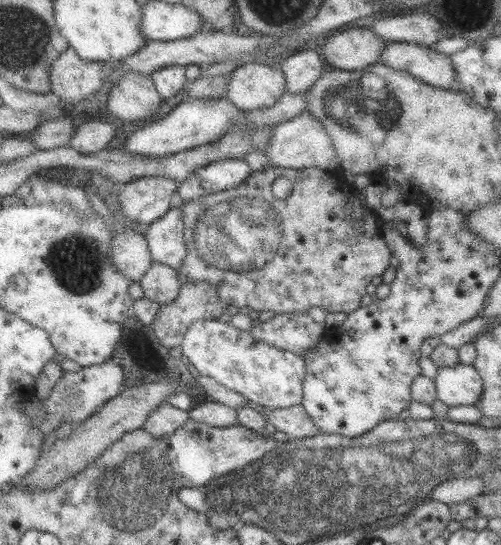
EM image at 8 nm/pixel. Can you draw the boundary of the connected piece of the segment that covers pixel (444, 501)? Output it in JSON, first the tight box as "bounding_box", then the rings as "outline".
{"bounding_box":[430,475,484,506],"outline":[[[478,475],[469,478],[456,478],[439,483],[430,492],[430,499],[436,501],[438,505],[449,506],[483,494],[484,488],[482,487],[484,487],[484,482],[478,478]]]}

